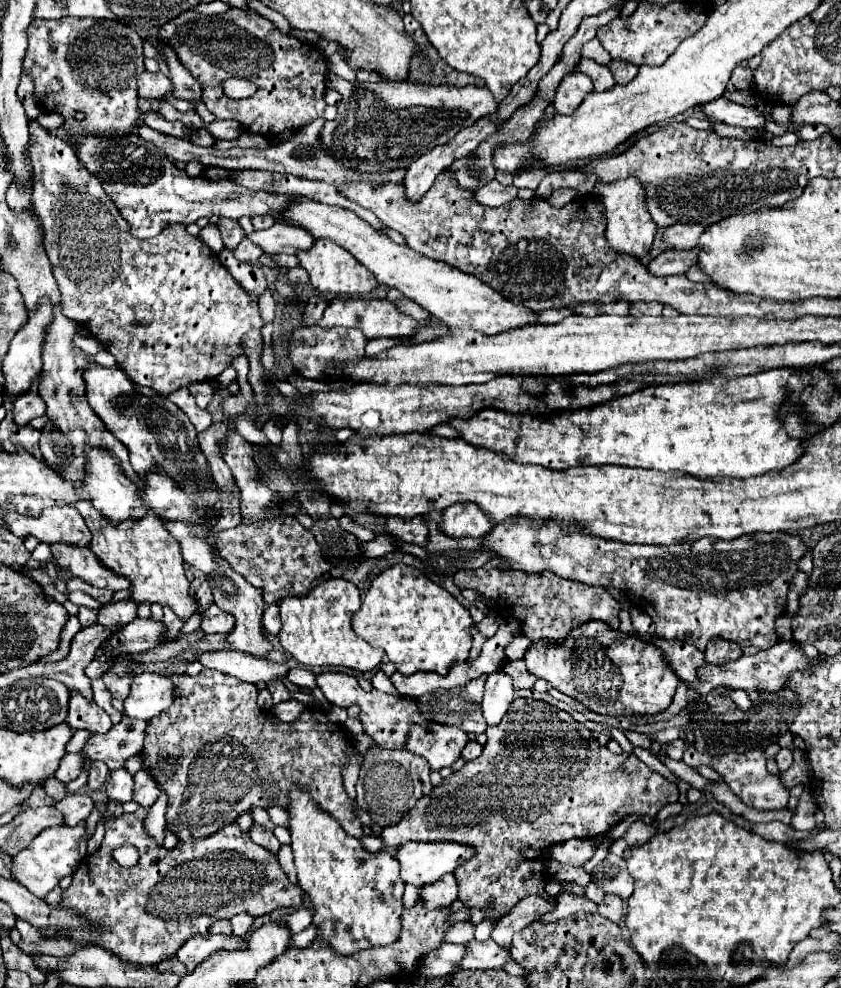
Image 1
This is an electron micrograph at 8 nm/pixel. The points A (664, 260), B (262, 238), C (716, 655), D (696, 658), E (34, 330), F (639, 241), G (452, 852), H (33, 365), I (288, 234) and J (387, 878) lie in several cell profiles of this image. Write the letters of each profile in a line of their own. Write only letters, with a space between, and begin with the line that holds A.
A
B I
C
D
E H
F
G
J

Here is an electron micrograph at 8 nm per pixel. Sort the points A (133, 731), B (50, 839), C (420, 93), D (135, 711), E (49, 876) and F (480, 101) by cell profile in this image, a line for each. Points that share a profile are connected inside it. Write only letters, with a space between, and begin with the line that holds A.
A
B E
C F
D

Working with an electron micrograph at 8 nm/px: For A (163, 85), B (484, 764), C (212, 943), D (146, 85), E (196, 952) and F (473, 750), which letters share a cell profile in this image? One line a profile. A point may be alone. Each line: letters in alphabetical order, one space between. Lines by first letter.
A D
B
C E
F

